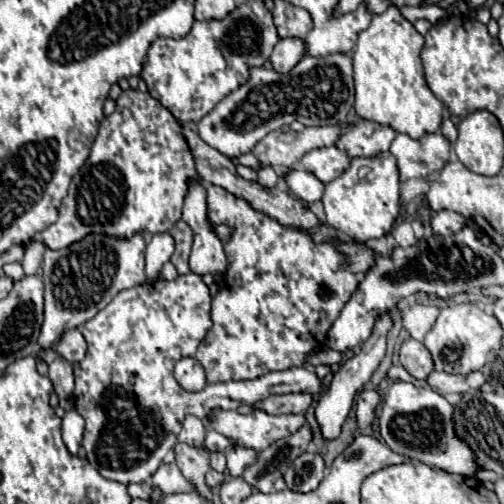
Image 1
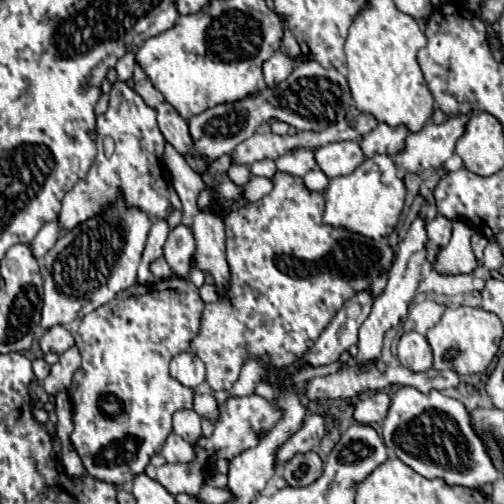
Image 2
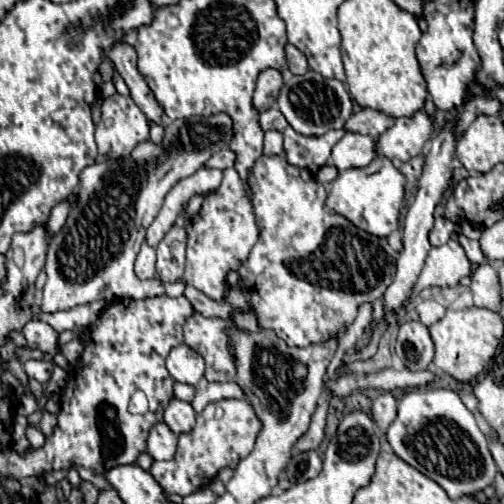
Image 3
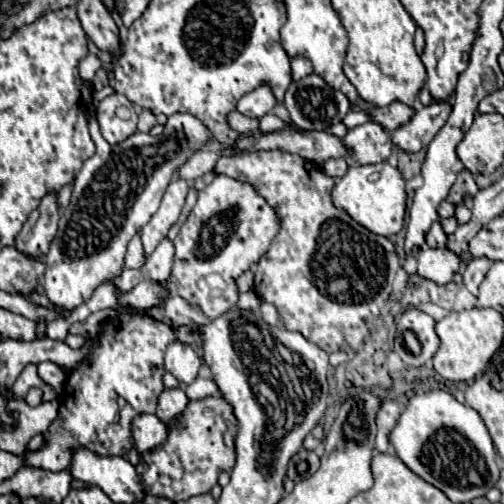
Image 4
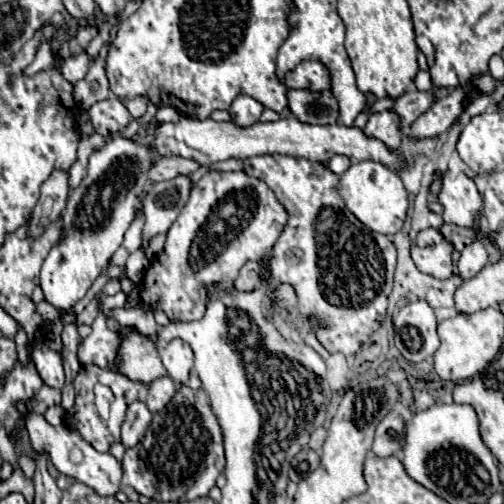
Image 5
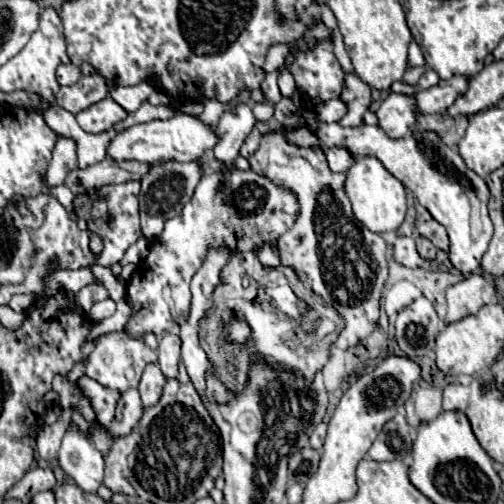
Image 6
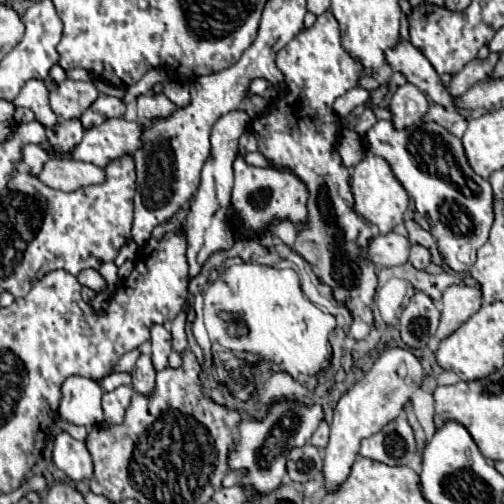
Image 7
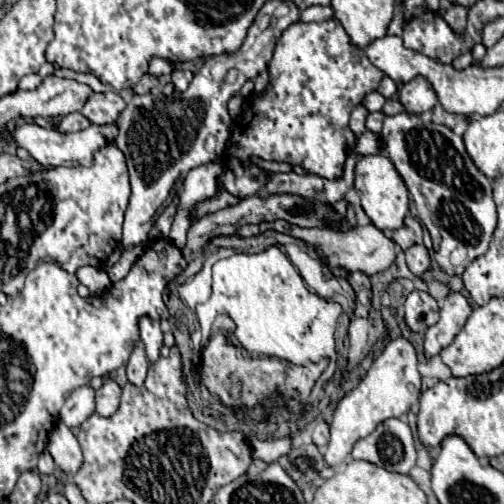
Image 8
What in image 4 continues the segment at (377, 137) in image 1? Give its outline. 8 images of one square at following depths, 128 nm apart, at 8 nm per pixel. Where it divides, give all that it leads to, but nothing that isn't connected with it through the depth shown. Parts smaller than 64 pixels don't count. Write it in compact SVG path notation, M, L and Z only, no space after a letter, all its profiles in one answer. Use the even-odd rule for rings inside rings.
M432 102L430 106L422 106L416 116L392 132L392 142L406 152L418 152L426 148L438 130L446 124L452 106L448 102Z

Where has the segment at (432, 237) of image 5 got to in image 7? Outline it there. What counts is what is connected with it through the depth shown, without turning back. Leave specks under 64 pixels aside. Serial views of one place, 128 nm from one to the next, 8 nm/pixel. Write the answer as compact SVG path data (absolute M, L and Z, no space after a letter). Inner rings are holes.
M414 244L414 246L410 248L408 260L412 262L412 266L414 266L416 270L424 270L424 268L430 264L430 252L428 252L428 248Z

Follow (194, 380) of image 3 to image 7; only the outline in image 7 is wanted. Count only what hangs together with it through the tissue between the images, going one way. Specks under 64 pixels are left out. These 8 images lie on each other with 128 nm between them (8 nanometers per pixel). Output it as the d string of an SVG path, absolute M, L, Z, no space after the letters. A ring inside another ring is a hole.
M160 324L150 326L150 344L152 344L152 364L156 370L168 366L168 354L172 352L170 346L170 332L164 330Z

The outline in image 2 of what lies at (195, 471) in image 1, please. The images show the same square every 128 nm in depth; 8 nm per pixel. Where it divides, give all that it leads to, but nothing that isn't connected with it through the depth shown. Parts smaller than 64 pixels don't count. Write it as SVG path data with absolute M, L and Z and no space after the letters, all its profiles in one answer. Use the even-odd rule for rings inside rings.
M170 432L160 450L160 456L166 462L188 462L188 460L192 460L192 446L186 440L182 440L180 436L176 436L174 432Z

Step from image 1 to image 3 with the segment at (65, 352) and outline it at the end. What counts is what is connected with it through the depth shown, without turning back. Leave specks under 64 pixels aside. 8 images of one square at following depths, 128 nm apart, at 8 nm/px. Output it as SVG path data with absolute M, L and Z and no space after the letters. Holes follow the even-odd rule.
M30 320L24 324L24 328L20 330L28 342L28 346L32 348L40 348L42 352L52 352L56 348L56 336L58 332L48 328L48 324L40 322L40 320Z

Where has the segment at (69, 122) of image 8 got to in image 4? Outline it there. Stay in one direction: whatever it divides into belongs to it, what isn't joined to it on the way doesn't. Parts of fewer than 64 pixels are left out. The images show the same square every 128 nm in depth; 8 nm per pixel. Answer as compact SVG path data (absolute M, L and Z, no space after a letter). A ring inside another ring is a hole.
M48 192L40 200L40 206L28 216L28 222L24 224L22 232L16 236L16 248L32 258L44 258L50 242L56 236L58 218L60 212L56 194Z

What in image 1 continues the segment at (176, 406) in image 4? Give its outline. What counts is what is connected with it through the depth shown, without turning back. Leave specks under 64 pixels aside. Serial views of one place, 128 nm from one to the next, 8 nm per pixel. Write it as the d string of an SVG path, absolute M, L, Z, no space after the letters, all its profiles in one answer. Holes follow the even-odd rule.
M186 416L182 422L182 430L178 434L178 442L184 442L188 446L204 446L206 426L196 416Z

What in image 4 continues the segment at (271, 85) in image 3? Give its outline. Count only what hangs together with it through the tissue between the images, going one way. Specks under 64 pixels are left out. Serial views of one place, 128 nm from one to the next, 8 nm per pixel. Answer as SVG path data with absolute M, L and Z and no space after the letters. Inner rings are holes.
M260 86L254 92L244 94L238 100L236 110L242 112L244 116L250 116L250 118L262 118L264 114L268 114L274 108L274 104L276 104L276 100L274 100L270 88L268 86Z

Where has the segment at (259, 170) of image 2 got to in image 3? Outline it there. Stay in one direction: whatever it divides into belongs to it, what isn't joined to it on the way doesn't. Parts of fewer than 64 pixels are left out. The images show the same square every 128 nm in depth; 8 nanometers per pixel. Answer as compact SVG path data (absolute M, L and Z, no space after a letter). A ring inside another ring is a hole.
M266 130L264 132L264 152L280 152L282 150L282 132Z

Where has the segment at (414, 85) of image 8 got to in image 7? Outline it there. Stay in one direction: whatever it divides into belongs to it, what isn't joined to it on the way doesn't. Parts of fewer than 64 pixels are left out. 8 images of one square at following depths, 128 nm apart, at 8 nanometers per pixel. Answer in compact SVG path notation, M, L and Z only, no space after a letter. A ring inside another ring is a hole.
M404 84L394 92L390 100L390 110L394 114L394 126L408 128L426 116L428 98L414 84Z

